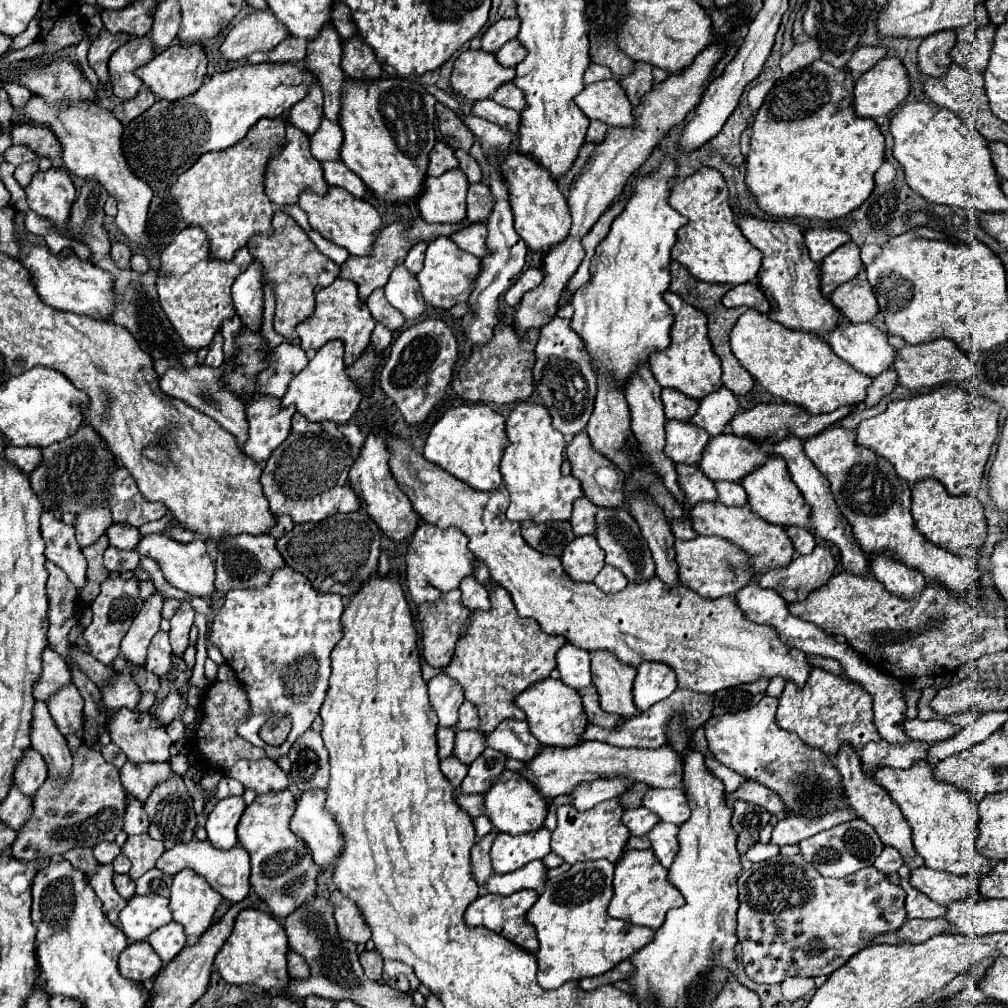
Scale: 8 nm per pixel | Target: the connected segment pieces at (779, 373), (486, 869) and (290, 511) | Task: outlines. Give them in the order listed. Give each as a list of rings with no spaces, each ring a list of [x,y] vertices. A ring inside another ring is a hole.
[[[748,309],[736,321],[730,333],[730,345],[740,365],[758,379],[768,393],[800,405],[814,415],[830,413],[842,405],[862,403],[866,399],[866,387],[872,383],[870,377],[864,377],[864,373],[840,361],[822,337],[788,329],[754,309]]]
[[[490,833],[486,837],[482,837],[471,850],[472,875],[474,875],[474,881],[484,887],[488,877],[492,875],[492,865],[490,865],[490,845],[494,841],[496,833]]]
[[[290,433],[288,439],[266,461],[260,477],[272,515],[290,515],[294,523],[318,523],[332,515],[358,511],[360,501],[348,482],[352,463],[354,457],[350,455],[348,443],[342,439],[328,433]]]

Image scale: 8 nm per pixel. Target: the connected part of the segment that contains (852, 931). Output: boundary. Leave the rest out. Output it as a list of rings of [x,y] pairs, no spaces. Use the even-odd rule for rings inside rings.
[[[772,857],[762,863],[752,863],[738,879],[738,927],[736,937],[742,945],[742,963],[746,975],[756,983],[776,985],[788,977],[818,977],[830,975],[840,969],[852,955],[870,945],[882,933],[896,931],[906,921],[904,899],[906,893],[900,885],[892,885],[886,875],[874,867],[860,869],[844,879],[826,879],[804,857]]]

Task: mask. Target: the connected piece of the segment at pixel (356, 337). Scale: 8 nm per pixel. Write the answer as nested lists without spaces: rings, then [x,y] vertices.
[[[336,279],[332,285],[316,289],[316,309],[306,321],[302,321],[296,327],[296,331],[300,335],[300,347],[304,351],[310,351],[310,349],[318,351],[330,339],[342,339],[342,343],[346,347],[344,361],[346,361],[346,365],[352,365],[366,351],[374,325],[376,325],[376,321],[372,319],[366,303],[362,303],[358,299],[356,283],[346,281],[346,279]]]

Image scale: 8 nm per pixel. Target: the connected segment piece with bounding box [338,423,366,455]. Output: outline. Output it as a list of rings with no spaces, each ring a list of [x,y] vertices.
[[[348,423],[348,425],[338,425],[338,429],[342,431],[342,435],[346,437],[346,441],[350,443],[352,447],[352,455],[358,455],[360,449],[362,449],[362,443],[364,443],[364,435],[360,433],[360,429],[354,425],[354,423]]]

